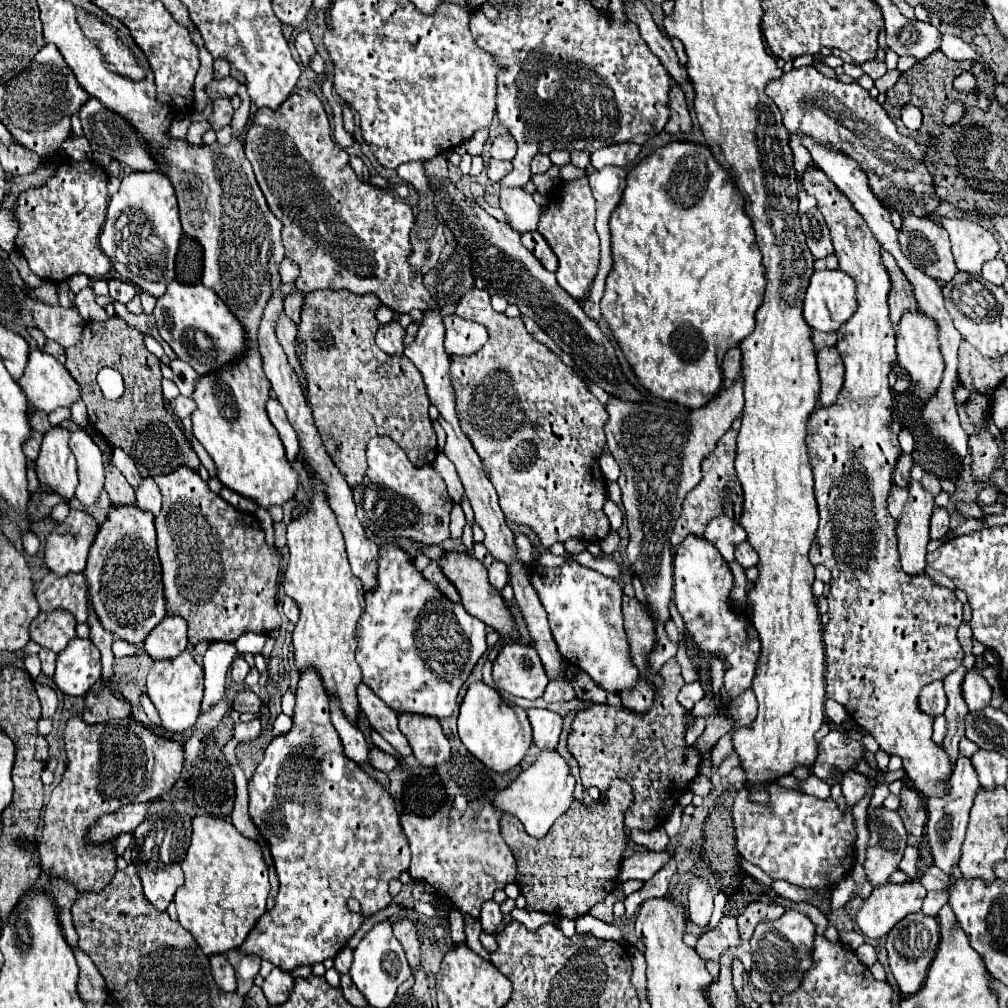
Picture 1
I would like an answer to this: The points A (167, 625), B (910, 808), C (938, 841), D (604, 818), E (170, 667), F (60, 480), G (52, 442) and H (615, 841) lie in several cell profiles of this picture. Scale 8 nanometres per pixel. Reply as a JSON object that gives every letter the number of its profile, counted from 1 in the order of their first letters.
{"A":1,"B":2,"C":3,"D":4,"E":5,"F":6,"G":6,"H":4}

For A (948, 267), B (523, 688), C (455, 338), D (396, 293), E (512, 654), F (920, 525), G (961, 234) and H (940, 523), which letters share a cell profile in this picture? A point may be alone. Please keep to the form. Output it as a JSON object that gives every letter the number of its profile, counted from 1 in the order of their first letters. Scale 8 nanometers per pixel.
{"A":1,"B":2,"C":3,"D":4,"E":2,"F":5,"G":6,"H":7}

